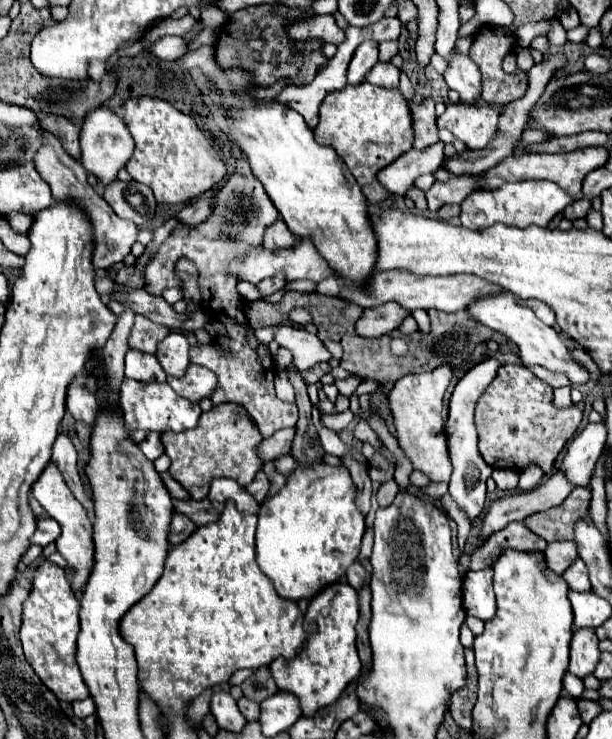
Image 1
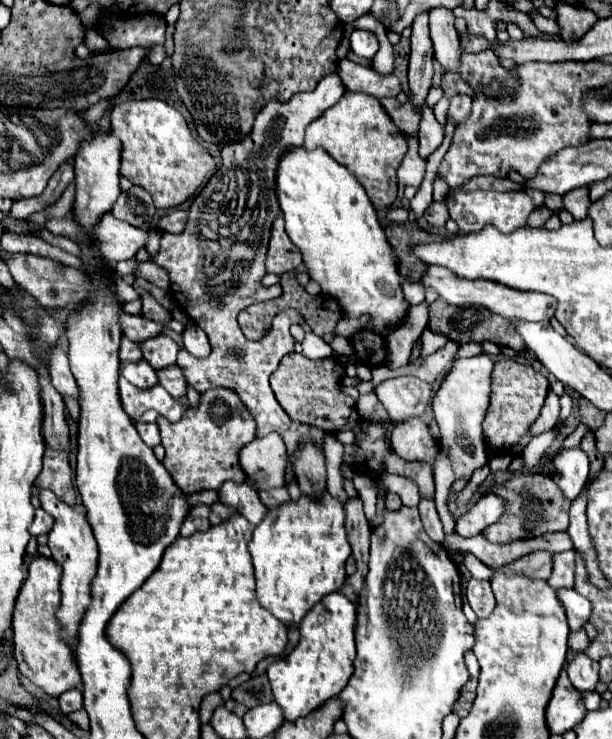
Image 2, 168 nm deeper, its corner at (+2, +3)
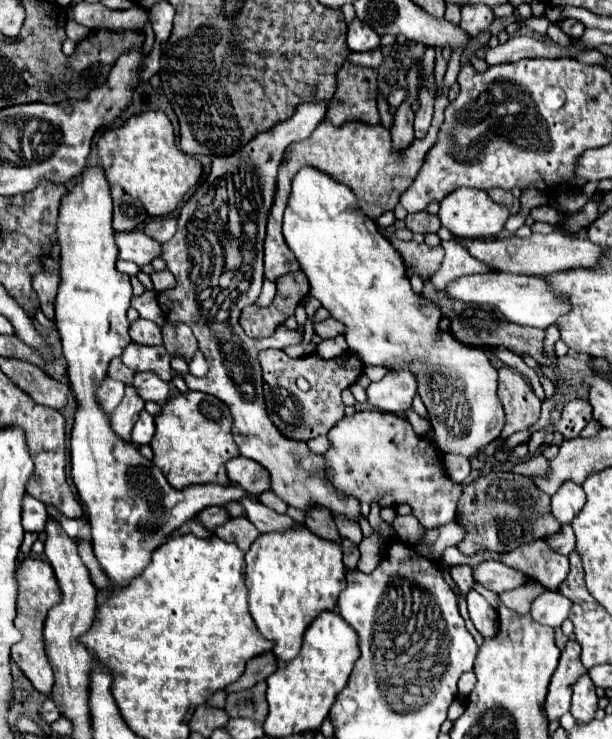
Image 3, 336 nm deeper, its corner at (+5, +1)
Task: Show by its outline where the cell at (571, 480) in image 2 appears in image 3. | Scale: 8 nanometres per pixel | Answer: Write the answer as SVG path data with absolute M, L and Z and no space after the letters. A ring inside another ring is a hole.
M564 482L552 496L552 512L560 524L570 524L584 506L584 490L576 482Z

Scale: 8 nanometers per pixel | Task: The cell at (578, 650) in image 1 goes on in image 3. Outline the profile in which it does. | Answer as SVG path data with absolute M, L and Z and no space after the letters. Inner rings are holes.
M582 674L576 684L572 686L572 716L578 722L590 722L596 712L596 692L594 692L594 682L588 678L588 674Z

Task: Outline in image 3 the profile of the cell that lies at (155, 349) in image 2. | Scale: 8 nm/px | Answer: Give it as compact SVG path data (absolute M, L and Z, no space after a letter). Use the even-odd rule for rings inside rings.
M130 344L122 354L122 362L134 372L156 372L162 380L172 380L170 354L162 344L160 346Z

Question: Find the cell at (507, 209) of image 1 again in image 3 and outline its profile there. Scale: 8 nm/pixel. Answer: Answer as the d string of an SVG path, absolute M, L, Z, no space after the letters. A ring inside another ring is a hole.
M460 188L440 202L438 216L442 226L446 226L456 238L492 238L504 230L504 224L510 218L510 210L506 210L504 204L496 204L484 190Z

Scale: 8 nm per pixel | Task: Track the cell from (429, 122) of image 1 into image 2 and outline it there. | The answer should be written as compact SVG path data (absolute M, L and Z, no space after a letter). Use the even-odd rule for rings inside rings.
M379 98L379 102L383 104L383 110L389 114L389 118L401 132L417 132L421 116L411 108L409 102L399 104L395 98Z

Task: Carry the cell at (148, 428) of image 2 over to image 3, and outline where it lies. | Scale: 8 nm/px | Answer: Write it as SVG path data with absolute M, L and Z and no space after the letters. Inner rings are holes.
M144 410L138 418L138 422L134 424L132 430L132 442L136 444L150 444L150 440L154 438L154 418Z

